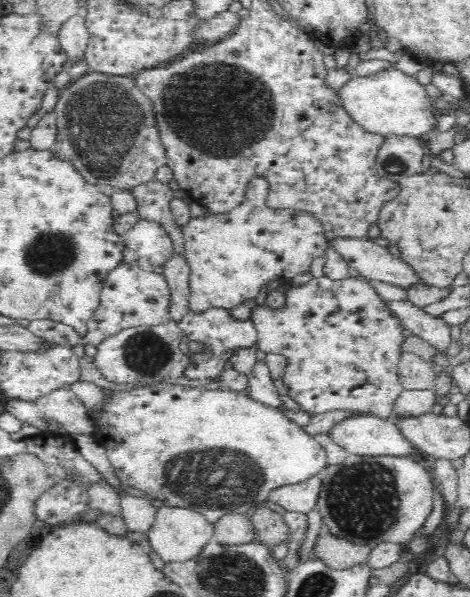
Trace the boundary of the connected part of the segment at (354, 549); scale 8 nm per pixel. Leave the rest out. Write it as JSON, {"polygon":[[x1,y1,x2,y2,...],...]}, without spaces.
{"polygon":[[323,528,314,539,312,555,315,561,328,569,347,570,351,565,366,562,369,548,337,537]]}

